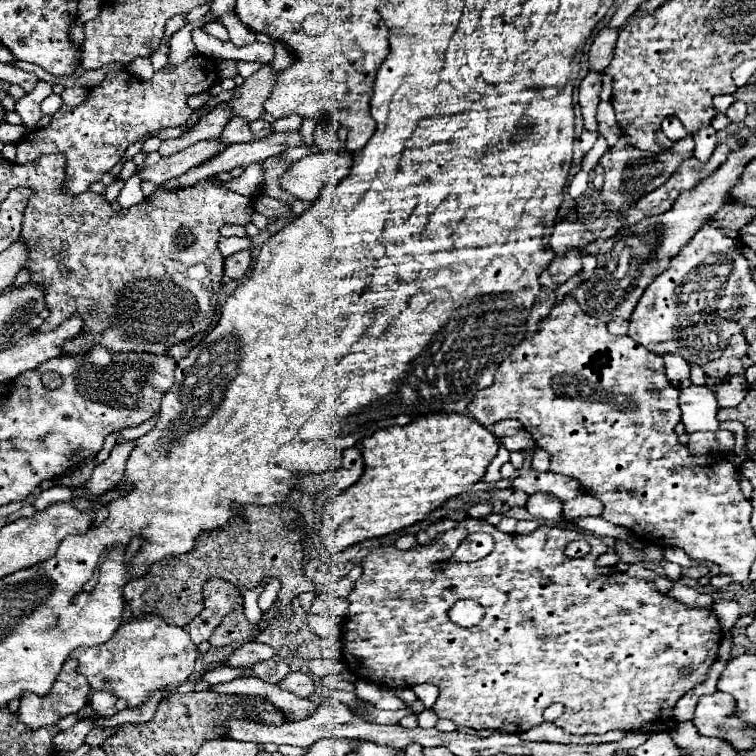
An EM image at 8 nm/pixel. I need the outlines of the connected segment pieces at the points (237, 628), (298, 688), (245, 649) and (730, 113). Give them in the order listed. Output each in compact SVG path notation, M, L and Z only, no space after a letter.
M237 608L233 610L231 614L227 614L221 622L221 626L214 630L214 633L209 639L209 643L213 647L222 647L231 644L231 642L237 642L237 640L245 640L249 636L253 636L255 632L255 624L249 624L245 620L245 614L243 614L243 608Z
M289 672L281 682L279 682L281 690L287 690L291 694L295 694L297 698L309 698L311 694L315 694L317 686L311 680L309 674L303 672Z
M247 642L241 648L237 648L229 658L227 664L229 666L251 666L255 662L263 662L275 656L275 648L269 644L261 644L261 642Z
M735 100L725 114L727 114L727 118L733 120L733 122L743 122L743 118L745 118L745 114L747 114L747 108L745 108L745 104L743 104L741 100Z

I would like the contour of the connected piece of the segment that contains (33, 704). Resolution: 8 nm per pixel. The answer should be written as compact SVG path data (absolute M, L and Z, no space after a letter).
M67 660L63 664L63 672L57 676L51 692L47 696L37 696L33 692L25 692L21 696L21 706L19 706L19 720L29 726L29 728L41 728L41 726L49 726L49 724L57 724L63 716L71 714L71 712L79 712L87 702L89 702L89 684L87 680L77 672L77 660Z

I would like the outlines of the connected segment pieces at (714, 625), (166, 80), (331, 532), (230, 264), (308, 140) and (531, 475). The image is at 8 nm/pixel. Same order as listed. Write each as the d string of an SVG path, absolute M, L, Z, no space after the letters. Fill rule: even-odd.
M467 516L465 520L459 520L455 528L447 530L447 532L439 532L435 536L433 542L429 544L419 544L411 550L397 550L395 546L379 546L373 548L369 552L369 556L365 556L361 560L361 568L363 568L363 576L356 580L351 594L348 596L349 612L353 614L353 670L349 670L351 674L359 676L361 680L369 680L381 686L389 686L389 688L397 688L397 686L415 686L421 682L429 682L433 686L439 688L439 698L435 702L435 714L439 718L449 718L453 720L459 728L473 728L473 730L483 730L483 728L491 728L491 730L499 730L499 732L525 732L537 724L543 722L543 710L555 702L565 706L565 712L561 718L555 720L555 726L563 728L567 734L601 734L601 712L597 714L589 714L589 702L593 702L593 698L597 698L597 694L601 694L601 698L605 698L605 702L609 702L609 730L643 730L643 732L659 732L659 730L671 730L673 718L671 718L671 710L675 706L675 702L687 692L691 690L695 684L701 684L705 680L705 674L709 670L709 666L717 660L717 652L719 652L719 640L723 638L721 626L717 622L715 612L711 610L703 610L703 608L689 608L683 606L681 602L657 592L657 588L653 586L653 582L647 580L637 580L637 578L629 578L623 572L619 572L617 568L597 568L595 560L599 554L603 554L607 550L605 542L593 534L583 534L579 530L571 530L571 528L561 528L555 524L543 524L539 526L533 534L516 535L499 532L495 526L491 526L485 518L471 518ZM471 532L487 532L493 536L495 540L495 548L489 556L477 560L477 562L449 562L445 570L435 572L433 564L437 560L451 560L457 546L461 544L463 536L471 534ZM573 540L585 540L591 544L591 552L589 556L583 558L569 558L565 556L565 548L567 544L571 544ZM461 598L469 598L479 602L485 608L483 620L479 624L475 624L473 628L463 628L457 626L449 620L447 612L453 606L455 600Z
M195 54L191 56L189 60L185 60L183 64L179 64L177 68L173 70L159 70L155 72L155 76L147 82L143 80L137 80L135 76L131 74L123 74L123 72L111 72L107 74L107 78L89 90L87 98L75 106L75 108L59 108L55 114L53 114L53 120L49 126L45 128L37 128L37 130L31 130L27 132L19 142L17 142L17 158L15 162L17 164L27 164L27 162L33 162L45 154L63 154L65 156L65 182L63 182L63 192L67 194L81 194L89 188L89 184L93 182L99 182L101 176L105 172L109 172L119 160L121 156L125 154L127 146L133 144L135 140L139 140L141 136L147 136L147 134L157 134L161 128L167 128L167 126L181 126L189 120L191 116L191 108L187 106L187 98L191 94L199 94L199 92L205 92L207 88L211 88L217 80L217 70L215 70L215 64L213 60L201 56L201 54Z
M425 414L425 418L415 418L413 422L409 422L409 426L389 426L389 430L377 430L369 438L361 440L361 454L365 458L365 470L361 478L353 486L331 498L324 508L322 545L329 550L329 554L337 554L365 538L385 536L423 520L449 496L469 492L471 484L483 478L489 462L497 454L497 448L497 436L475 418L463 414Z
M249 250L237 252L229 258L225 258L225 276L233 278L233 280L239 280L249 270L249 264L251 264L251 252Z
M303 119L302 125L301 125L301 134L303 137L303 143L306 146L310 146L313 144L313 133L317 126L318 122L315 119Z
M525 470L519 472L515 478L511 478L511 488L523 490L525 494L553 494L561 502L573 500L581 492L581 484L569 476L561 476L555 472L537 472L537 470Z

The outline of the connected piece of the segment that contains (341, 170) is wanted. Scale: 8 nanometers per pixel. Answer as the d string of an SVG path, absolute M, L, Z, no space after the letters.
M349 152L309 154L287 168L279 186L297 200L313 202L325 184L337 184L349 172Z

